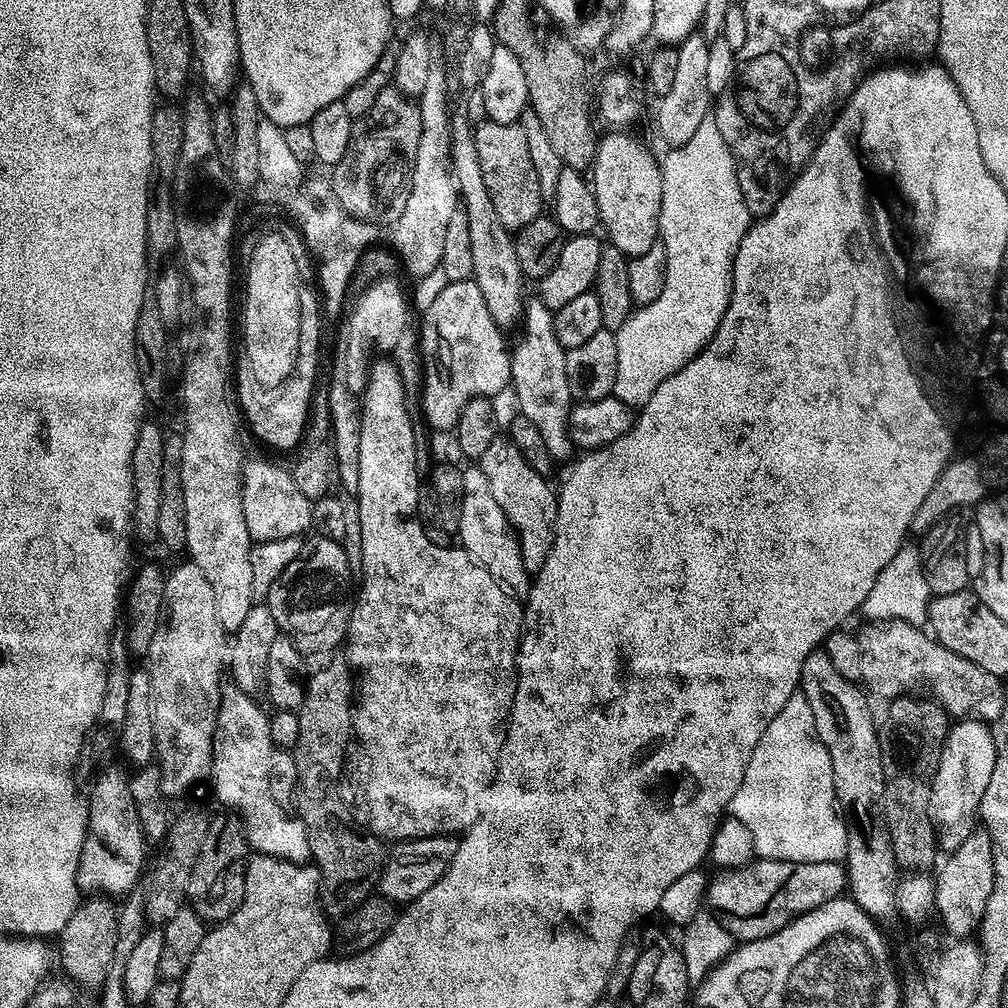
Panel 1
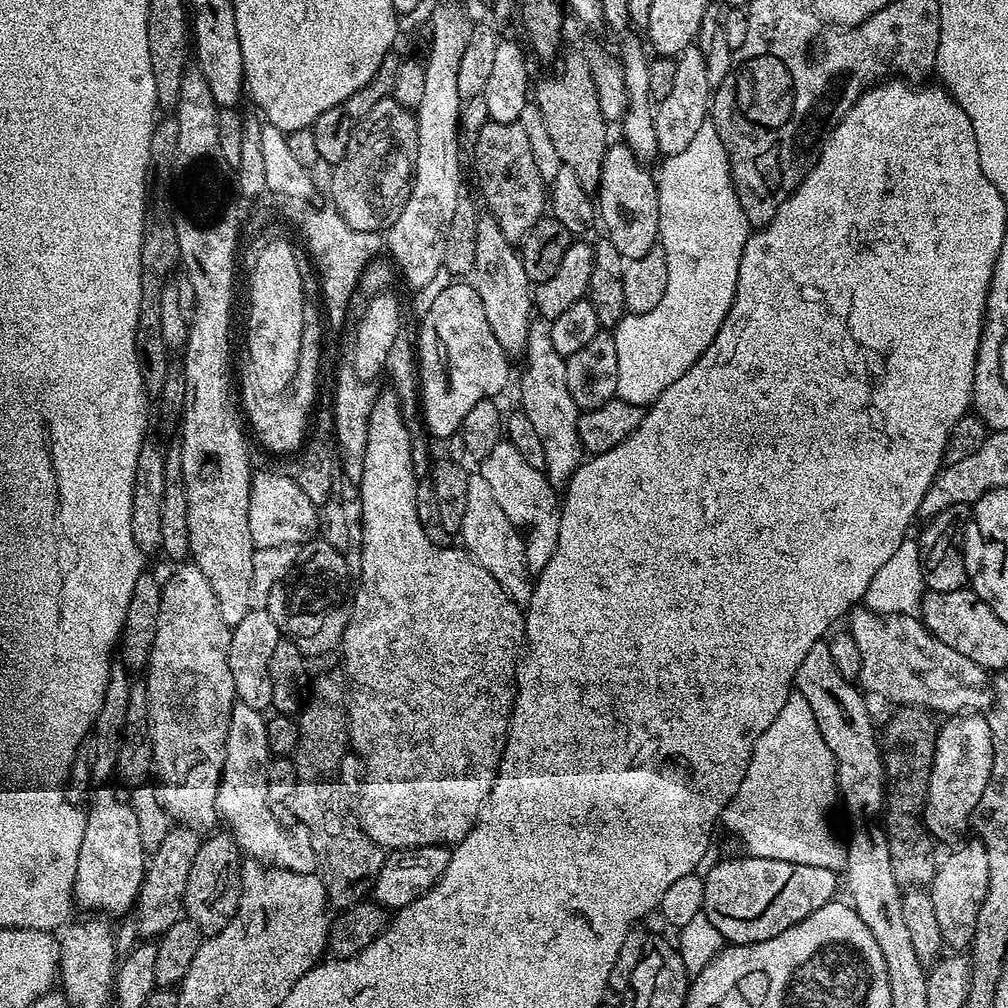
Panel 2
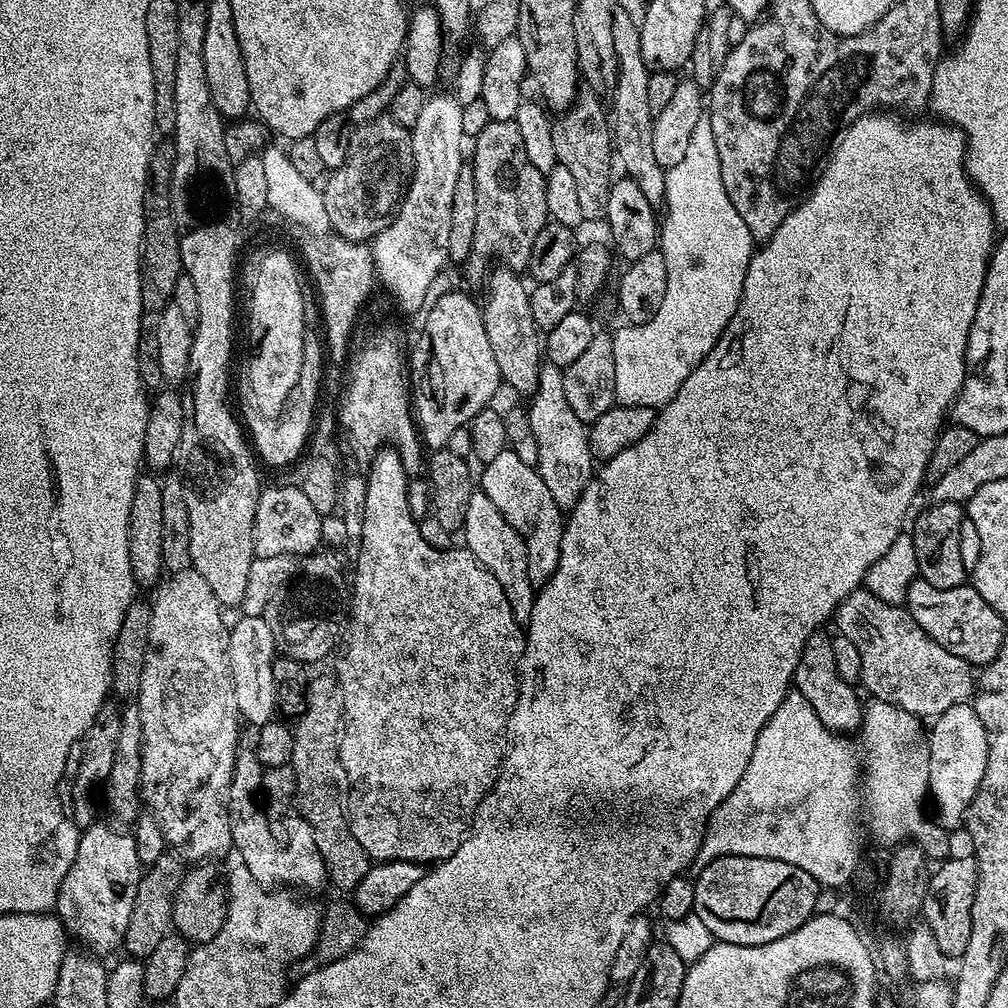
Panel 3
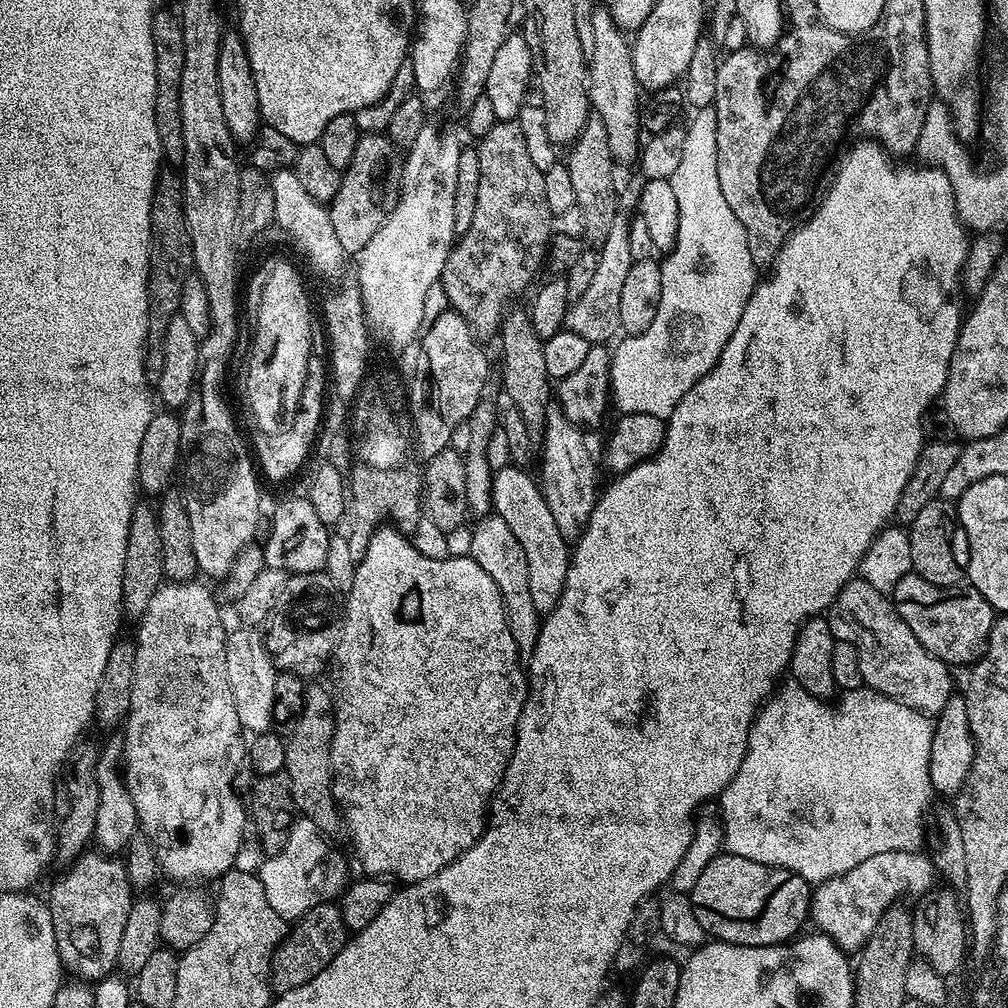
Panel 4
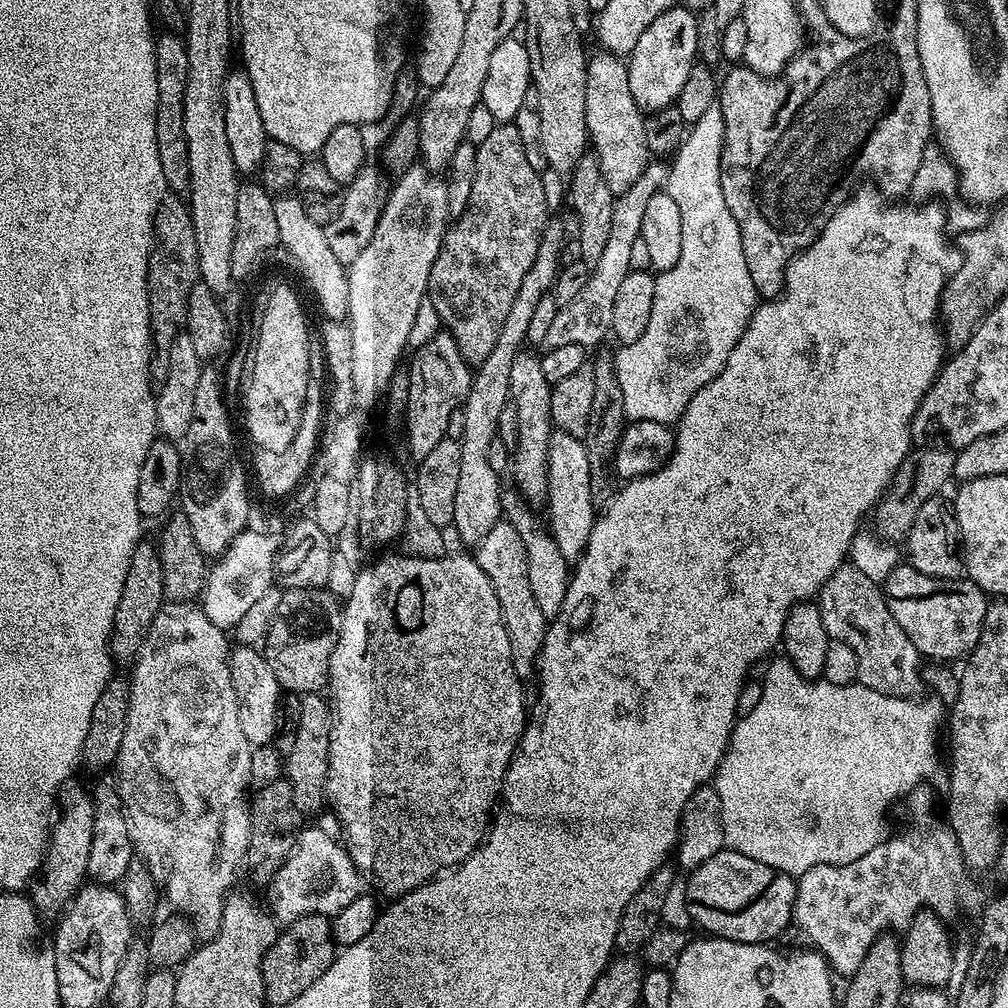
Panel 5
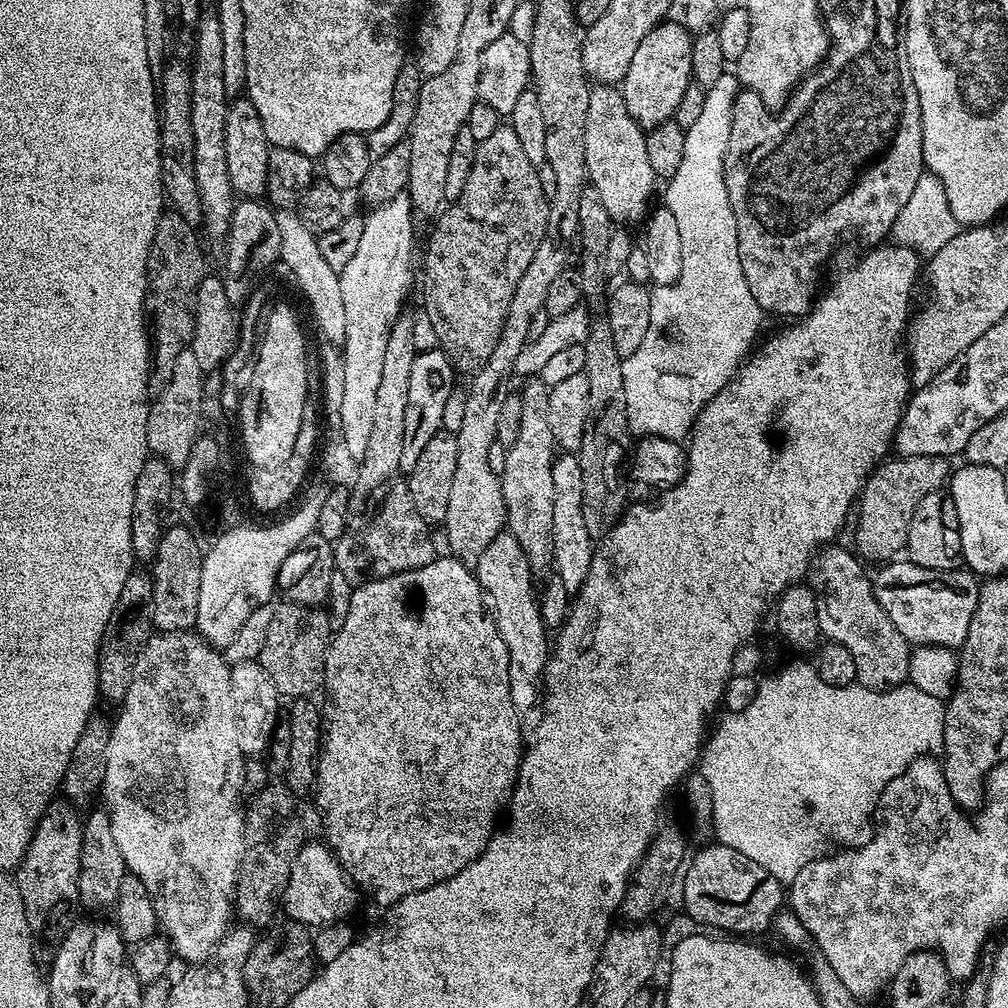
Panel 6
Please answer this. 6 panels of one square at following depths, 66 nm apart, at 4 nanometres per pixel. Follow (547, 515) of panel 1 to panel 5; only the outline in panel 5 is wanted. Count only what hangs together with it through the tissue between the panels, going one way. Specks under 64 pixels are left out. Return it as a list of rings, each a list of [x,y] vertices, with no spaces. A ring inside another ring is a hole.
[[[515,490],[505,491],[500,497],[500,511],[503,519],[522,538],[522,546],[526,546],[528,573],[530,574],[530,590],[534,590],[534,602],[538,602],[538,610],[542,610],[545,621],[551,622],[560,612],[562,598],[566,596],[570,579],[570,561],[562,556],[558,545],[554,542],[545,521],[535,516],[527,500]]]

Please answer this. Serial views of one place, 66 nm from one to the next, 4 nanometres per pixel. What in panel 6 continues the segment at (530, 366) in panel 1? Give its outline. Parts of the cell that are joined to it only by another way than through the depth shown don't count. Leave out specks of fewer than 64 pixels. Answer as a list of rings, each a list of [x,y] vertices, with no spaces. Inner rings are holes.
[[[563,453],[556,458],[551,469],[555,490],[554,526],[552,527],[553,565],[554,569],[556,568],[556,578],[562,582],[562,586],[566,588],[566,592],[570,596],[575,596],[580,592],[581,586],[584,585],[596,549],[594,538],[590,535],[586,521],[584,521],[584,512],[582,512],[584,493],[582,492],[581,466],[577,455]]]

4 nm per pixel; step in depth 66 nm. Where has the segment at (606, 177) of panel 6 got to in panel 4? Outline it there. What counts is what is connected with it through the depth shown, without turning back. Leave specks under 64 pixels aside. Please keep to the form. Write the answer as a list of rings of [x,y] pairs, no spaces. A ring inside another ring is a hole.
[[[596,6],[593,10],[591,25],[594,26],[594,54],[586,58],[588,65],[588,102],[594,116],[602,122],[609,140],[609,150],[613,161],[635,161],[638,149],[641,147],[642,129],[640,125],[641,105],[636,99],[642,95],[642,89],[636,83],[634,66],[632,65],[632,50],[625,33],[617,27],[607,7]]]

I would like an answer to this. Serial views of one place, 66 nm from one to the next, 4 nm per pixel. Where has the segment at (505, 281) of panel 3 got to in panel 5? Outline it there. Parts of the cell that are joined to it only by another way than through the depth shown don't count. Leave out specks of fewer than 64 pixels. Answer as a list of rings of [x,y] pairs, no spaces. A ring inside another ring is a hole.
[[[521,350],[510,366],[510,403],[514,406],[514,414],[518,414],[518,438],[515,448],[511,449],[510,475],[515,491],[519,492],[529,505],[537,506],[545,503],[547,494],[547,455],[550,440],[554,431],[550,414],[550,394],[552,385],[548,383],[546,374],[542,374],[540,356],[531,356],[527,350]]]

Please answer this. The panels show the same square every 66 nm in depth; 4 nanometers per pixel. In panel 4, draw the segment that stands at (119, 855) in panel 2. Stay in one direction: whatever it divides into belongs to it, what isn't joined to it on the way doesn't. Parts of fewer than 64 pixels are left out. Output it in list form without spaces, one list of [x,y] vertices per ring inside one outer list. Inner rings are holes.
[[[96,850],[77,856],[69,868],[72,869],[53,886],[46,910],[54,922],[55,944],[63,969],[75,979],[97,982],[115,971],[134,889],[128,882],[125,861]]]

